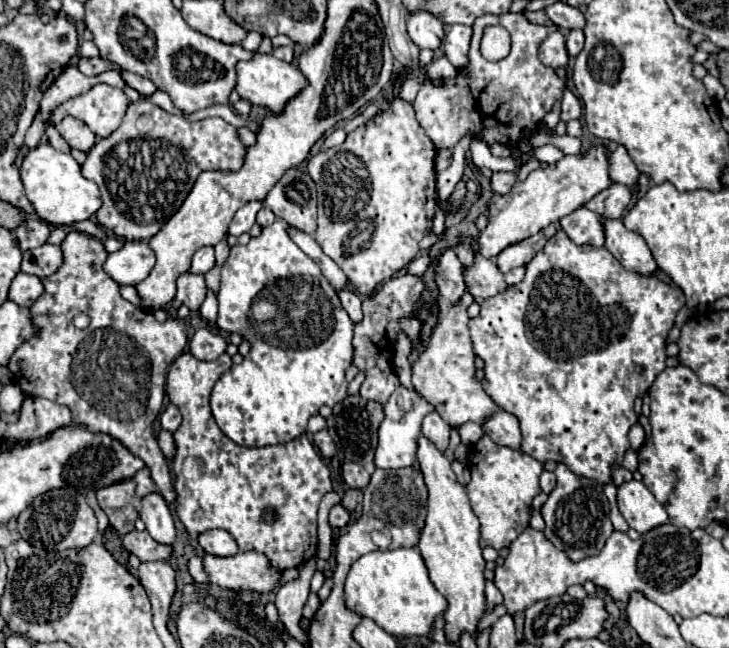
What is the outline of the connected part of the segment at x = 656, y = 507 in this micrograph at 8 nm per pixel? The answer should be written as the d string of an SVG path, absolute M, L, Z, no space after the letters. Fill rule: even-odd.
M630 480L618 486L618 508L626 518L628 526L638 530L640 534L668 522L666 510L638 480Z

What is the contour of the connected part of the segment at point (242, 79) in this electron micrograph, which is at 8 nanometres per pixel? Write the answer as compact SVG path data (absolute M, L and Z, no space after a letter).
M254 52L252 60L238 62L236 66L236 92L240 94L240 98L246 98L250 104L266 106L274 114L282 112L286 102L294 98L304 86L306 86L306 78L302 76L302 72L292 64L278 60L272 54Z

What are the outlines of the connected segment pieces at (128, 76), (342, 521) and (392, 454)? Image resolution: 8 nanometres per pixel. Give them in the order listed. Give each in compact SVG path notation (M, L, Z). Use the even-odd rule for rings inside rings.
M122 72L122 78L124 78L124 82L130 86L130 88L134 88L134 90L138 90L140 94L144 94L144 96L150 96L150 94L154 94L156 92L156 86L154 86L154 82L150 82L148 78L142 78L142 76L138 76L138 74L132 74L132 72Z
M336 504L336 506L332 506L332 510L330 510L328 522L330 522L332 528L344 528L344 526L350 522L350 514L346 512L346 508L344 508L342 504Z
M400 386L390 400L384 406L384 422L380 424L378 436L378 448L376 448L376 468L382 470L398 470L398 468L408 468L416 462L416 450L418 450L418 438L420 438L420 424L422 418L432 412L434 406L430 406L430 402L426 402L426 398L422 398L420 394L414 394L412 390L406 390L404 386Z

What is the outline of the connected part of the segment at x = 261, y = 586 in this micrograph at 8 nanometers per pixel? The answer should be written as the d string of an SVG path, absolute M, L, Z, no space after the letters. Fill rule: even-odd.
M238 552L234 556L214 556L214 554L204 554L202 556L204 570L210 578L212 584L224 588L224 590L236 590L236 592L270 592L278 582L280 582L280 572L276 572L270 564L268 558L258 554L258 552Z

